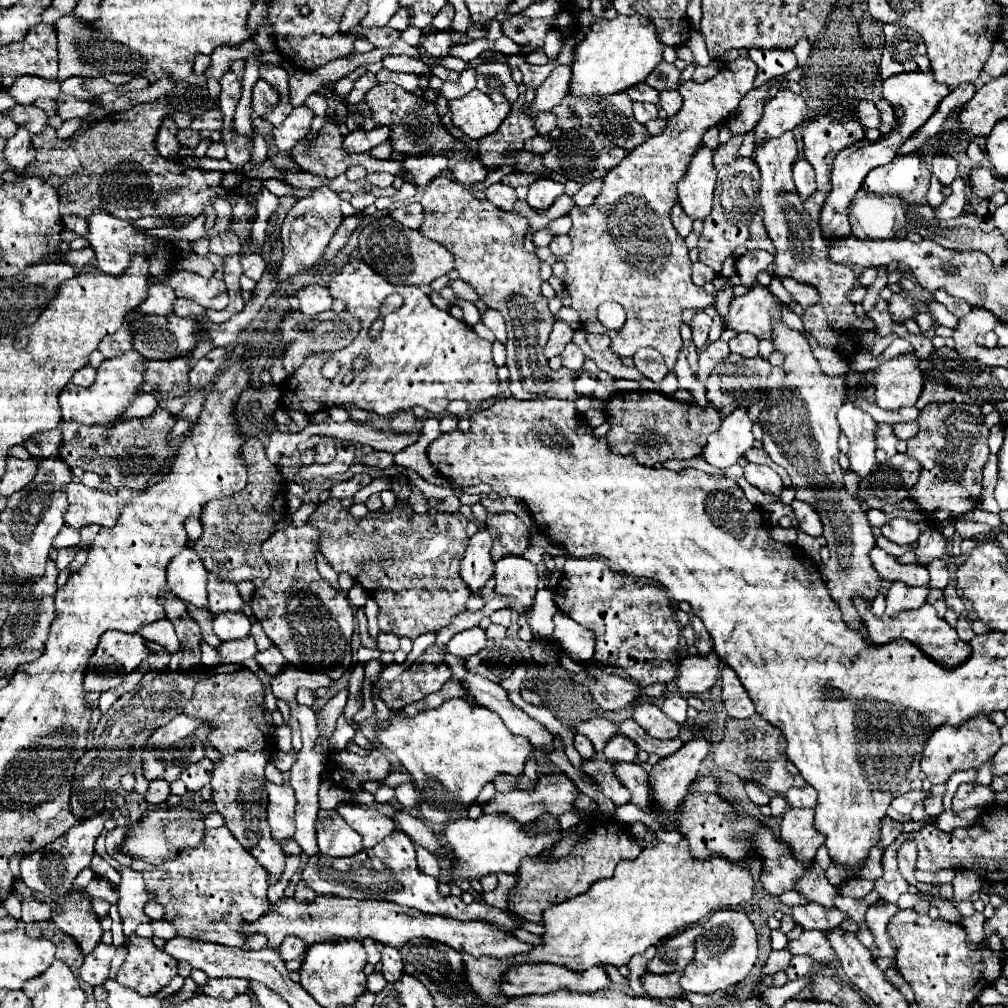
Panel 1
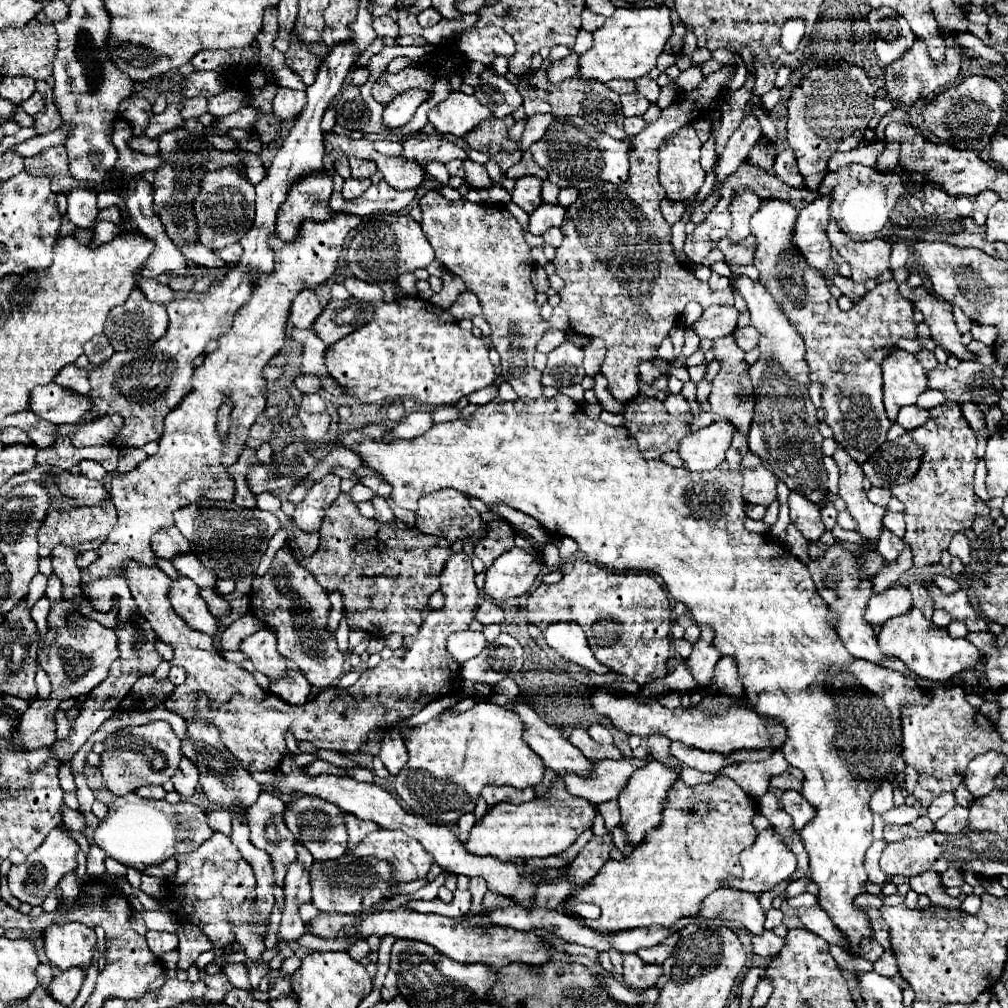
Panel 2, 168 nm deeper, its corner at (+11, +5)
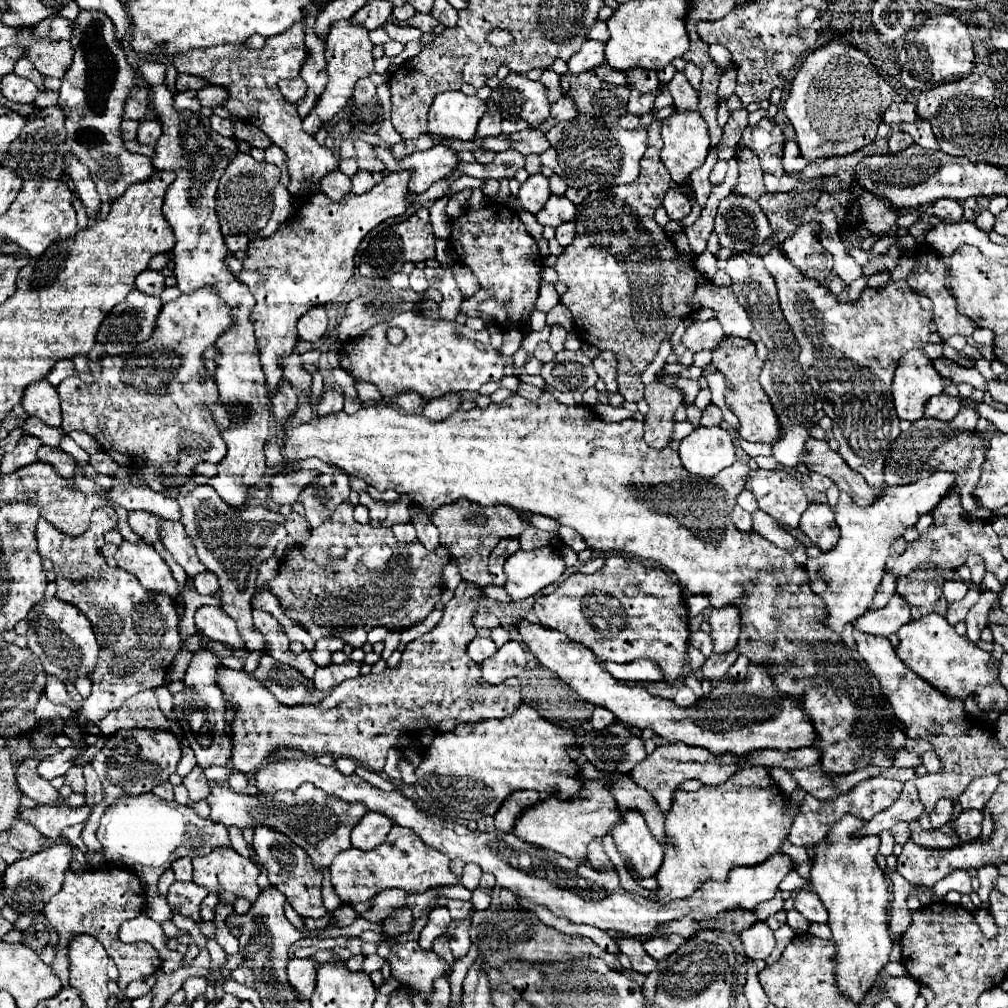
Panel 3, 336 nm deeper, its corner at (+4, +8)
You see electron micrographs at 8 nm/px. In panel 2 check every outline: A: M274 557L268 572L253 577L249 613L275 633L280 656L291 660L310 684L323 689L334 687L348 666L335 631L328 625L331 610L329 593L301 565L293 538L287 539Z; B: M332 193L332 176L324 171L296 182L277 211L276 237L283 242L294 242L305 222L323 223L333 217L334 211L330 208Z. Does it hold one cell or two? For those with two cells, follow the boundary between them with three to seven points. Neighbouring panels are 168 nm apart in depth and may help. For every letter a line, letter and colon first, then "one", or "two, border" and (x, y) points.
A: one
B: one

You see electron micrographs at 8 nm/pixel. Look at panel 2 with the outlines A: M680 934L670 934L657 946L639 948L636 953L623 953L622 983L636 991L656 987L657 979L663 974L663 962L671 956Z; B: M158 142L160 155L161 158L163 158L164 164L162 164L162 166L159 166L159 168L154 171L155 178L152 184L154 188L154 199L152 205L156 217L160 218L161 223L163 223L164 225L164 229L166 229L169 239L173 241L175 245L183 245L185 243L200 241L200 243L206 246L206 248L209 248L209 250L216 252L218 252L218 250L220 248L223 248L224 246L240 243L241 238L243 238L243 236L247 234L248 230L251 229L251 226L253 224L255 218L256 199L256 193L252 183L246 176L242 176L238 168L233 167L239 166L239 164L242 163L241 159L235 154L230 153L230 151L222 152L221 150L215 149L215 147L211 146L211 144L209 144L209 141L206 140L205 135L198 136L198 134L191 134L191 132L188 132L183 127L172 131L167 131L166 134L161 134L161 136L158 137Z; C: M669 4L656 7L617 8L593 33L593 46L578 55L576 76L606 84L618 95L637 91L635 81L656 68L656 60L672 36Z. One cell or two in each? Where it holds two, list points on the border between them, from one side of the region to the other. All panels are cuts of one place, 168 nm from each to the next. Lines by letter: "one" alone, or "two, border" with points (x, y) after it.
A: two, border (636, 953), (644, 961), (661, 965)
B: two, border (232, 167), (225, 165), (210, 169), (198, 182), (198, 192), (192, 202), (198, 240)
C: two, border (634, 81), (616, 78), (606, 84)

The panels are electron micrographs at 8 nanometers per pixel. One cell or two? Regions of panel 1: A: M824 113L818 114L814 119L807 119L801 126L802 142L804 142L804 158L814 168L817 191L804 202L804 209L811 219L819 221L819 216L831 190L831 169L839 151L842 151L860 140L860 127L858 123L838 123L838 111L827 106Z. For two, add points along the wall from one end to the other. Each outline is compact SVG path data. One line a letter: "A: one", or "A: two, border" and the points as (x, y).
A: one

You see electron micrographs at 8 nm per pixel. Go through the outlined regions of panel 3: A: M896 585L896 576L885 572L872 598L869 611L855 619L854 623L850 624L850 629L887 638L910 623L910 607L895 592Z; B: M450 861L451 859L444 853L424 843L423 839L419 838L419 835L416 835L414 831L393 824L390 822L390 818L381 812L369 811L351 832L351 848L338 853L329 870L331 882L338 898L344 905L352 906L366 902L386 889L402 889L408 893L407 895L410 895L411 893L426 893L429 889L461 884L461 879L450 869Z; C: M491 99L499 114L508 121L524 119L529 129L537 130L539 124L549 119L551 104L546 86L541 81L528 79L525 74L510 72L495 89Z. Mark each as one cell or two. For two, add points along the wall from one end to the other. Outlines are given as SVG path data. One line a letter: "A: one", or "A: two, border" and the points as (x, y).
A: two, border (894, 591), (884, 606), (869, 610)
B: two, border (393, 824), (382, 844), (369, 850), (362, 850), (351, 846)
C: one

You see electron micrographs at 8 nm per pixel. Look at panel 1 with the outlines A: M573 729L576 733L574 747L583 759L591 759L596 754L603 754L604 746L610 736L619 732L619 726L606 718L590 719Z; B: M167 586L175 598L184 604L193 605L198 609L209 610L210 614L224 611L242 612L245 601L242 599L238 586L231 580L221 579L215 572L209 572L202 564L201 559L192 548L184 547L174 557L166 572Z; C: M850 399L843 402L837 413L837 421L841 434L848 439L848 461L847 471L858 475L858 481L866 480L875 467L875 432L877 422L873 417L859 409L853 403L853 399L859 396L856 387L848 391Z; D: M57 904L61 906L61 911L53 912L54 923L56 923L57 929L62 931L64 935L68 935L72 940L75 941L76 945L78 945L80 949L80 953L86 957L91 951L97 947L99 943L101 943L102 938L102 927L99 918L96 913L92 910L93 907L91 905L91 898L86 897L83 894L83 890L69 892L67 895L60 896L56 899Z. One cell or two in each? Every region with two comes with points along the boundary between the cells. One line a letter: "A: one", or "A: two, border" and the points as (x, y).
A: two, border (576, 734), (578, 732), (585, 734), (590, 739), (596, 753)
B: two, border (209, 572), (206, 579), (209, 609)
C: one
D: one

